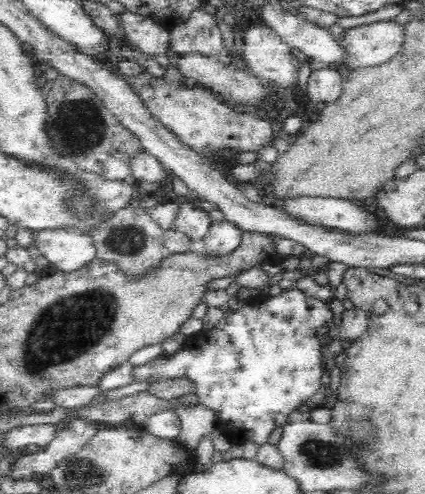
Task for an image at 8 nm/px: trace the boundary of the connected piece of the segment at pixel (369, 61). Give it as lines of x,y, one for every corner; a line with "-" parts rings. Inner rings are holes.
376,21
368,25
349,28
344,31
343,38
339,43
347,50
347,59
343,61
347,69
358,67
371,67
381,65
389,61
403,45
405,39
404,26
393,21

